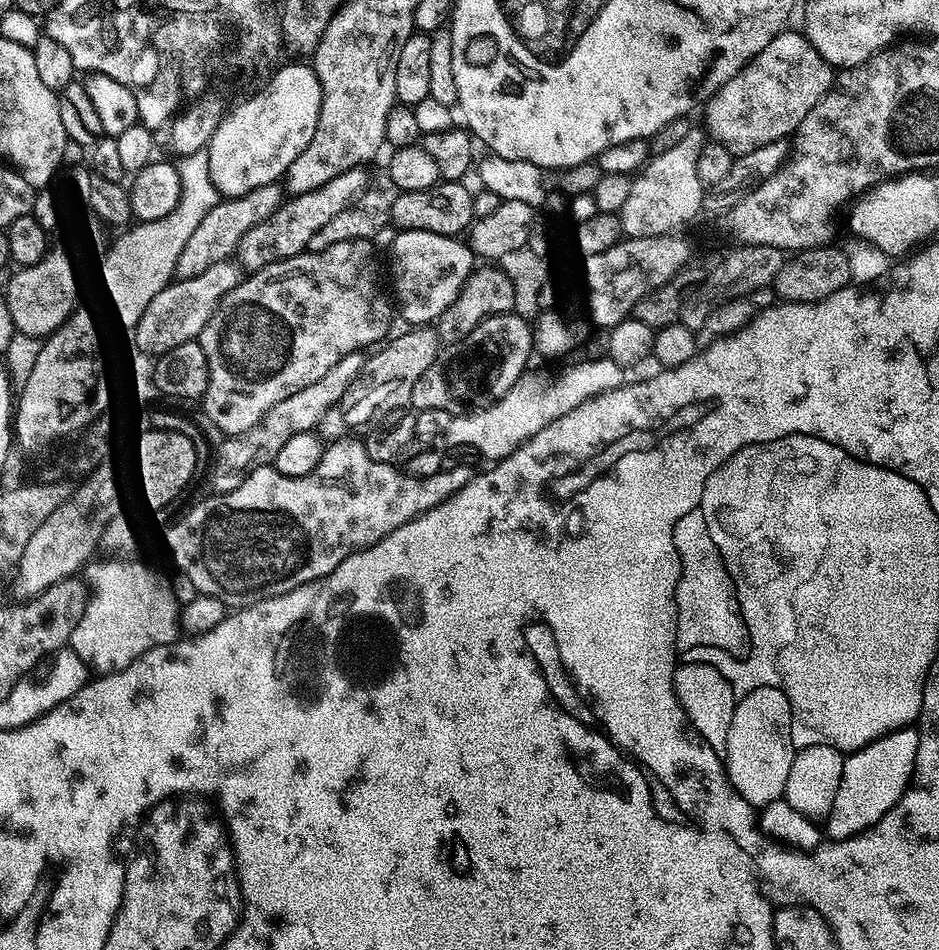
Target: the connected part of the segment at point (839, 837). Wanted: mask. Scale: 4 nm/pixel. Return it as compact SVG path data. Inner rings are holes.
M906 722L906 726L892 733L886 733L868 745L840 752L840 774L838 774L836 790L828 810L824 812L824 838L828 848L837 848L840 844L848 844L848 840L860 840L860 836L866 836L866 824L872 824L876 820L868 814L874 808L878 808L878 794L880 790L886 790L888 772L894 776L894 794L896 794L894 800L904 796L906 790L904 772L906 768L908 772L914 770L916 748L919 746L918 730L920 730L918 722Z

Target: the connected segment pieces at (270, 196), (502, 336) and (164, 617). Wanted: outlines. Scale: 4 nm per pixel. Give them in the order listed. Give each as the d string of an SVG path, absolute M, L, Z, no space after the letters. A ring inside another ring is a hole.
M275 183L258 186L258 190L250 190L250 194L217 199L214 210L210 210L210 214L202 218L198 230L194 230L190 242L186 242L186 247L182 249L176 276L182 280L194 278L204 270L210 270L210 266L229 259L235 253L238 242L242 242L242 234L258 226L258 222L266 222L266 218L270 218L270 214L274 214L274 210L280 208L282 203L280 192L282 193L281 185Z
M505 314L486 318L483 323L474 326L474 330L470 330L470 334L462 338L462 342L443 345L434 362L430 362L430 366L422 373L422 378L414 382L411 407L417 413L433 409L446 410L454 417L465 415L473 406L479 405L480 396L484 402L501 400L510 390L510 386L514 386L514 382L518 382L518 378L524 375L529 367L528 359L534 356L529 321L527 324L522 317L516 315Z
M111 558L103 562L105 564L92 562L87 565L86 584L90 589L88 604L84 607L78 626L74 626L68 639L74 654L78 654L78 658L82 658L82 662L98 674L124 669L139 656L146 654L146 650L154 650L154 646L174 644L181 635L180 605L176 603L167 575L159 576L154 569L147 568L144 562L127 562Z

